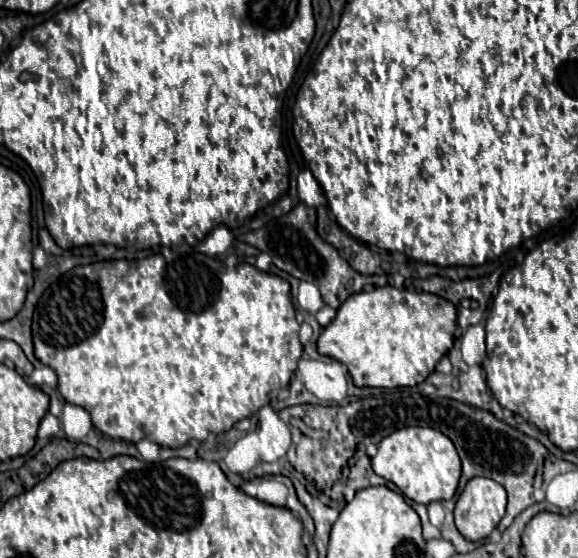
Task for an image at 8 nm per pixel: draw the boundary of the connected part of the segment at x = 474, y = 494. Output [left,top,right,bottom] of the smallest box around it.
[456,477,504,541]

